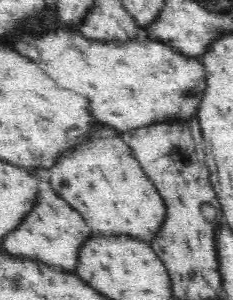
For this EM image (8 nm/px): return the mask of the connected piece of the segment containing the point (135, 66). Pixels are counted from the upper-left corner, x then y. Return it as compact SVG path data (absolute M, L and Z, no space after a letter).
M59 29L41 39L21 39L17 51L35 59L59 87L87 95L95 103L95 115L119 131L157 123L187 127L197 121L201 101L209 89L209 71L199 57L189 57L173 44L145 35L129 43L101 45L87 43L81 35Z

